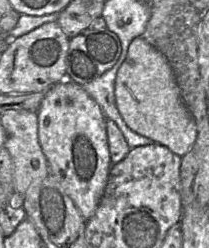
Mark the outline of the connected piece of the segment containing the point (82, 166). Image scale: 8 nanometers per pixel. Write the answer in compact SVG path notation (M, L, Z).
M67 78L45 92L37 118L38 140L49 174L71 198L82 217L88 220L97 208L111 168L106 118L83 86Z

